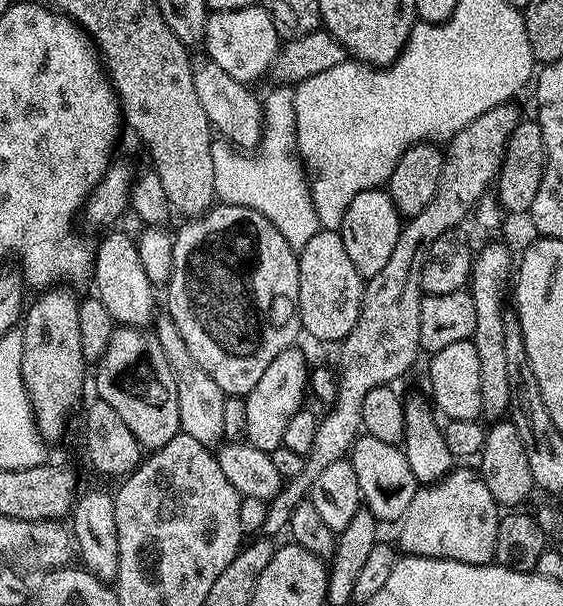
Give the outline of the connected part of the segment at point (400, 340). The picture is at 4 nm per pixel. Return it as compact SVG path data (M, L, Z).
M509 102L489 109L488 112L484 112L484 116L476 116L476 120L472 120L472 124L468 124L449 139L444 150L446 163L442 169L442 179L436 188L436 196L432 196L432 200L428 204L428 208L424 208L424 212L420 212L415 218L409 219L403 225L400 240L396 240L396 248L392 248L392 256L389 257L388 264L384 264L384 268L380 268L380 272L376 272L376 276L372 276L365 283L362 292L362 307L360 308L360 316L356 320L356 328L352 328L352 332L340 344L339 350L342 351L338 354L338 366L336 365L338 391L332 405L327 409L331 410L326 415L323 413L319 417L316 440L304 456L306 463L303 471L299 472L297 476L285 479L280 493L269 499L268 516L264 516L264 524L261 529L263 535L275 536L274 534L280 533L281 530L283 533L289 527L290 517L296 504L307 501L312 484L316 484L316 476L320 476L320 472L324 472L324 468L328 468L328 464L349 455L350 449L354 446L354 442L362 430L360 407L364 405L364 396L368 396L368 392L372 392L372 388L397 383L397 378L404 377L413 368L414 361L417 360L418 354L420 355L422 350L420 344L420 304L424 297L424 291L420 272L424 268L424 256L428 252L428 248L432 248L432 240L444 236L444 232L461 227L461 222L466 217L469 219L475 213L475 206L487 195L486 188L489 184L491 187L491 184L497 179L506 152L507 140L522 120L522 115L516 105L518 104Z

